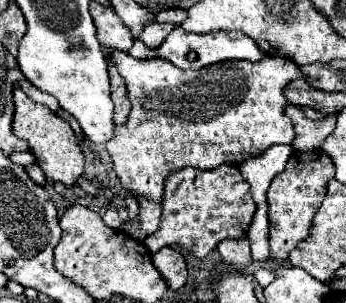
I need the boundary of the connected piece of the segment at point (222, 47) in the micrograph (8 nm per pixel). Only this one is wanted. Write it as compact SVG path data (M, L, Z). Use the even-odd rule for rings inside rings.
M179 26L167 36L167 40L159 46L159 50L145 46L141 40L135 40L133 46L129 48L129 54L133 58L165 58L171 64L175 64L181 70L199 70L205 68L209 64L215 62L223 62L223 60L249 60L249 62L257 62L263 58L263 52L257 48L257 44L245 36L243 32L235 32L235 30L219 30L219 32L207 32L207 34L185 34Z

